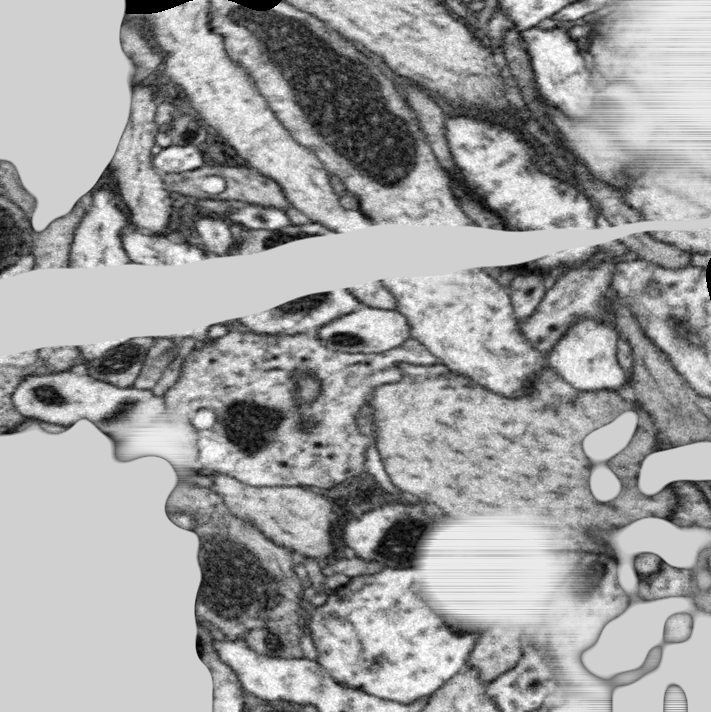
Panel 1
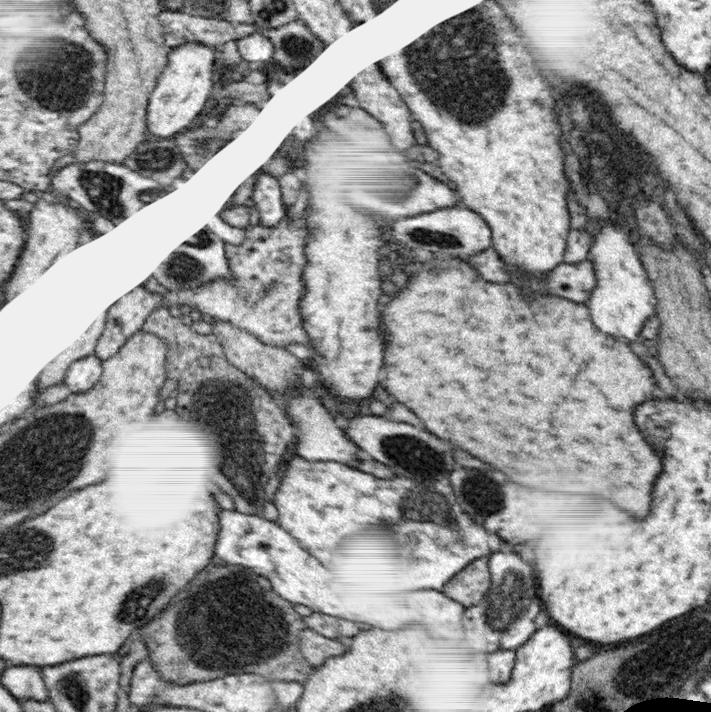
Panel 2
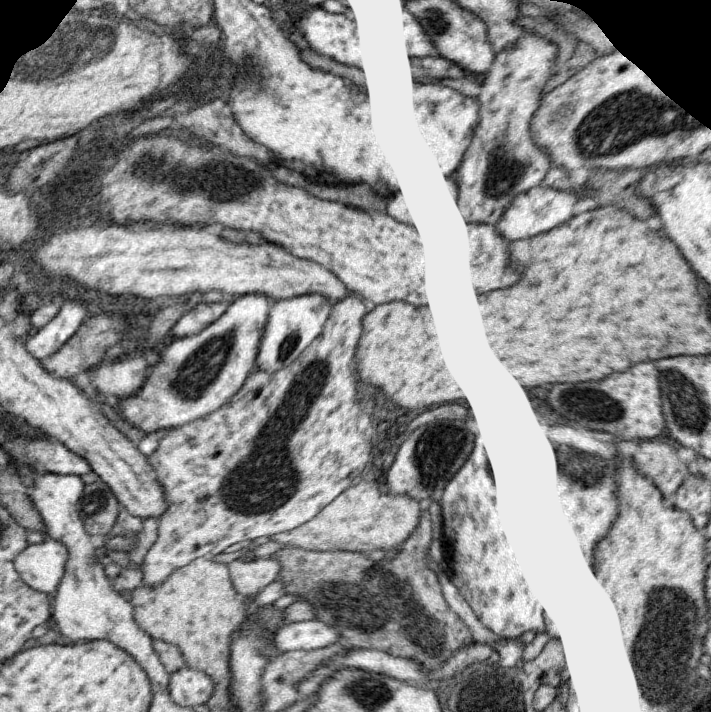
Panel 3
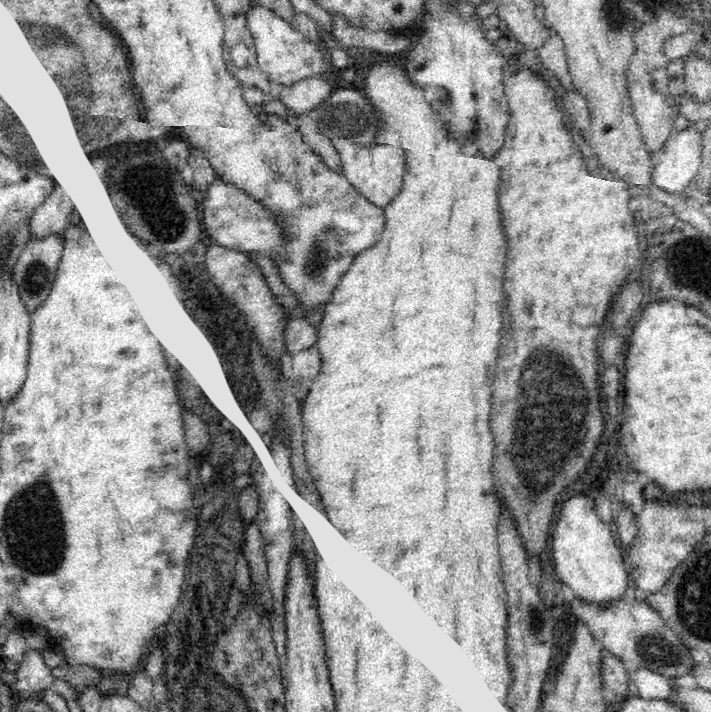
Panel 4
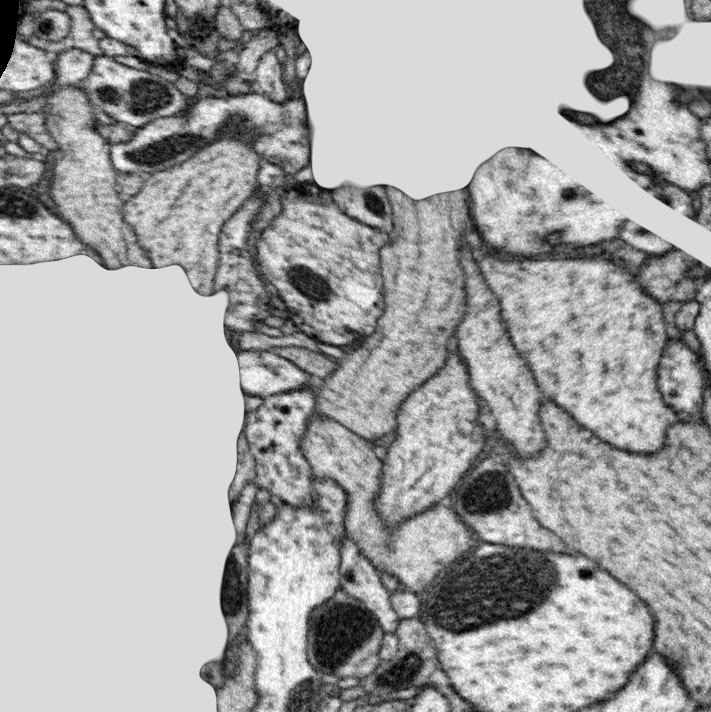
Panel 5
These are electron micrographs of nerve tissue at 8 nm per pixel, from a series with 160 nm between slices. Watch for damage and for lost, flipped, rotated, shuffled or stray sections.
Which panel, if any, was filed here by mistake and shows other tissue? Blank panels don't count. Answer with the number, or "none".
4

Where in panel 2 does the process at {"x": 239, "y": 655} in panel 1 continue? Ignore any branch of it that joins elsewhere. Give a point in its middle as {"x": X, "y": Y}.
{"x": 262, "y": 546}

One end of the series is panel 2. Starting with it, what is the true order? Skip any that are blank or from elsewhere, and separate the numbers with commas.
2, 1, 3, 5

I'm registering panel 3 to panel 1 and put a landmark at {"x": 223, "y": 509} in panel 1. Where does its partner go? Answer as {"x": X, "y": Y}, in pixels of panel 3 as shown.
{"x": 283, "y": 552}

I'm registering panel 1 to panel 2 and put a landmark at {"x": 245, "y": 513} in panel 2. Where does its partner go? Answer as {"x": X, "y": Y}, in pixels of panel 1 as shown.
{"x": 277, "y": 653}

